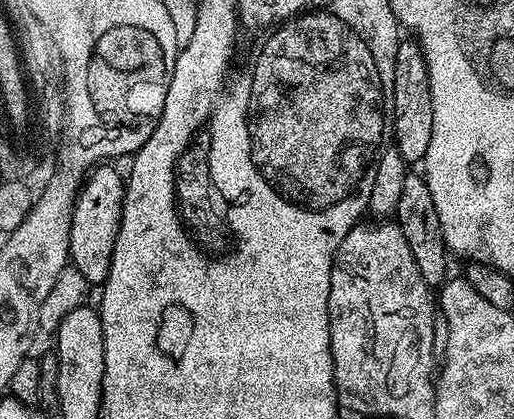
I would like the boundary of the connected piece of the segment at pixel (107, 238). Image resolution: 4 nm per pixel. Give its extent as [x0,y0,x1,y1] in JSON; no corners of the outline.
[69,163,125,286]

